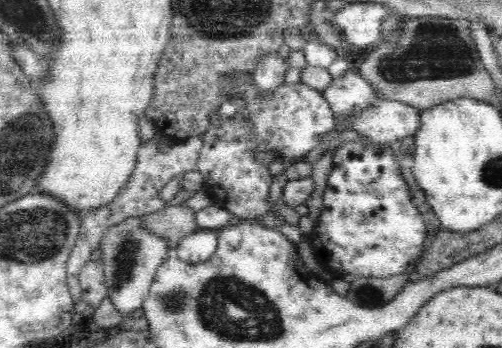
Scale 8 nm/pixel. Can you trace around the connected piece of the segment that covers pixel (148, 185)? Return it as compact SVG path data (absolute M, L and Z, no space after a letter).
M198 135L196 140L185 139L179 144L174 144L168 148L168 152L160 150L162 142L158 139L147 140L136 155L136 166L129 182L122 188L119 196L114 202L104 204L100 208L84 212L84 220L81 220L80 230L75 245L72 247L70 256L67 260L67 285L72 293L74 305L81 300L82 287L79 283L79 274L82 268L90 261L92 252L96 250L103 234L111 227L116 226L120 221L125 221L130 217L142 217L152 212L158 212L166 208L166 201L160 198L160 192L176 174L188 172L197 168L197 160L200 150L204 146L204 137Z

